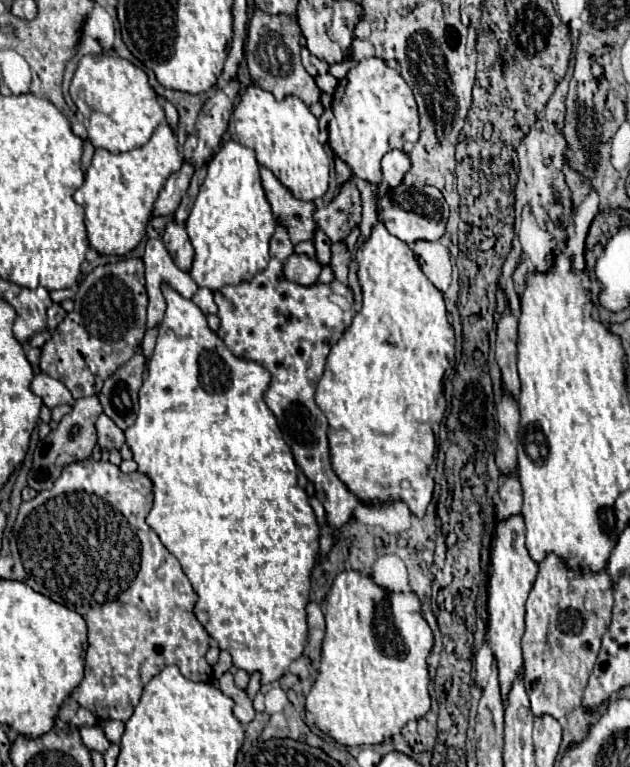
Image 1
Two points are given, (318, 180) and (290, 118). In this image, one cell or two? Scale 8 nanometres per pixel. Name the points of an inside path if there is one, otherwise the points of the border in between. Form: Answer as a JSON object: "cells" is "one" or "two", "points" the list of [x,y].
{"cells":"one","points":[[295,154]]}

